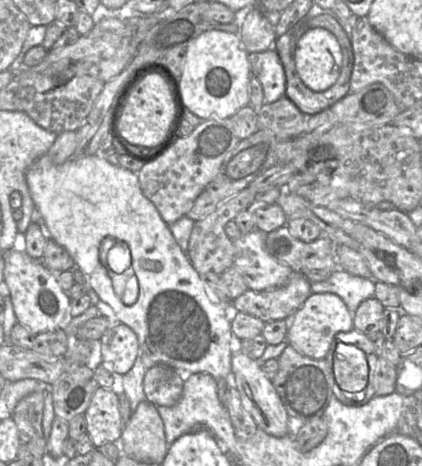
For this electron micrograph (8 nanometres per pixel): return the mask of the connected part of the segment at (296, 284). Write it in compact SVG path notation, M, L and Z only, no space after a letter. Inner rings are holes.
M292 271L284 285L262 291L247 289L233 300L233 305L237 311L267 323L294 316L311 294L311 282L304 275Z

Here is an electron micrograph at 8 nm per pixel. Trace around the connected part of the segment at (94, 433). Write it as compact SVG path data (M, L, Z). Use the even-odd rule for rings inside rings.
M98 386L84 416L95 448L119 442L125 423L120 415L119 396L111 388Z

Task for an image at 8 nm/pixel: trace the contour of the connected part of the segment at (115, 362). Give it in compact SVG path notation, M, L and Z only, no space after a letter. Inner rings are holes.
M117 320L111 323L100 338L102 362L113 372L126 374L140 354L135 332Z

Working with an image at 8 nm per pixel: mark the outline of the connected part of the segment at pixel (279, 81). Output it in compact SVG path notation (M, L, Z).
M273 48L248 53L248 61L251 76L256 77L262 86L264 103L270 104L285 96L285 72Z

